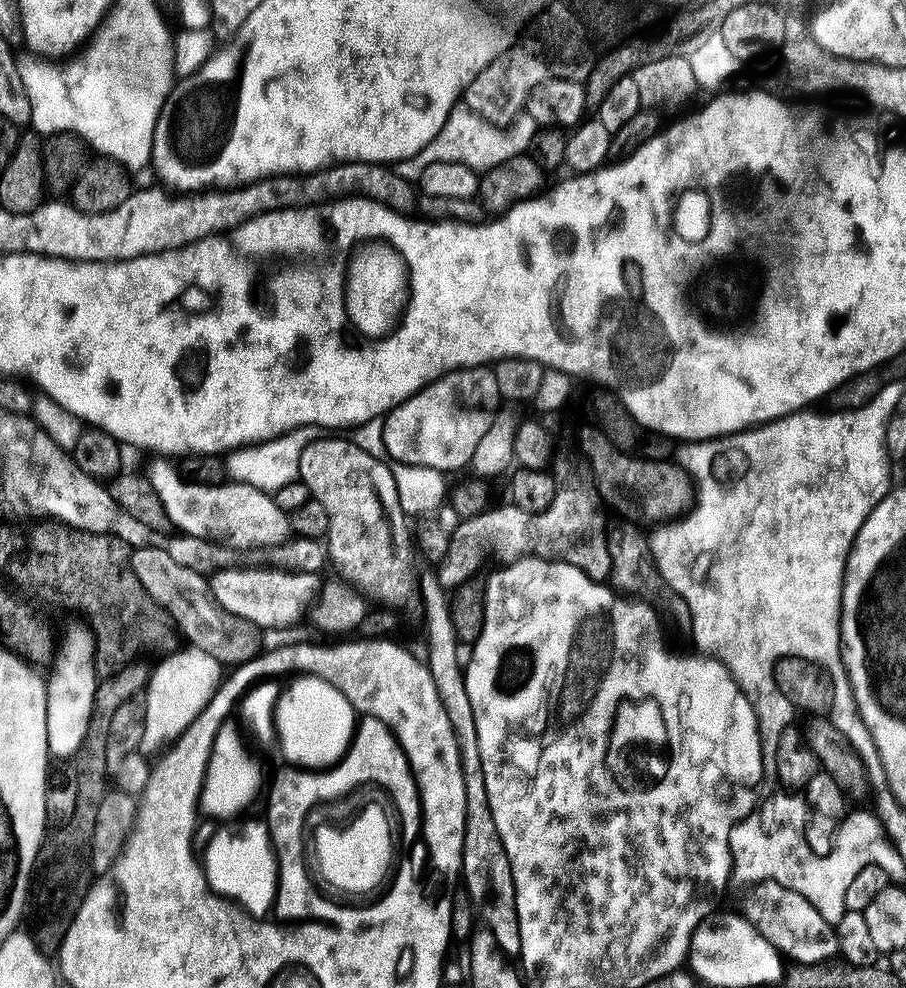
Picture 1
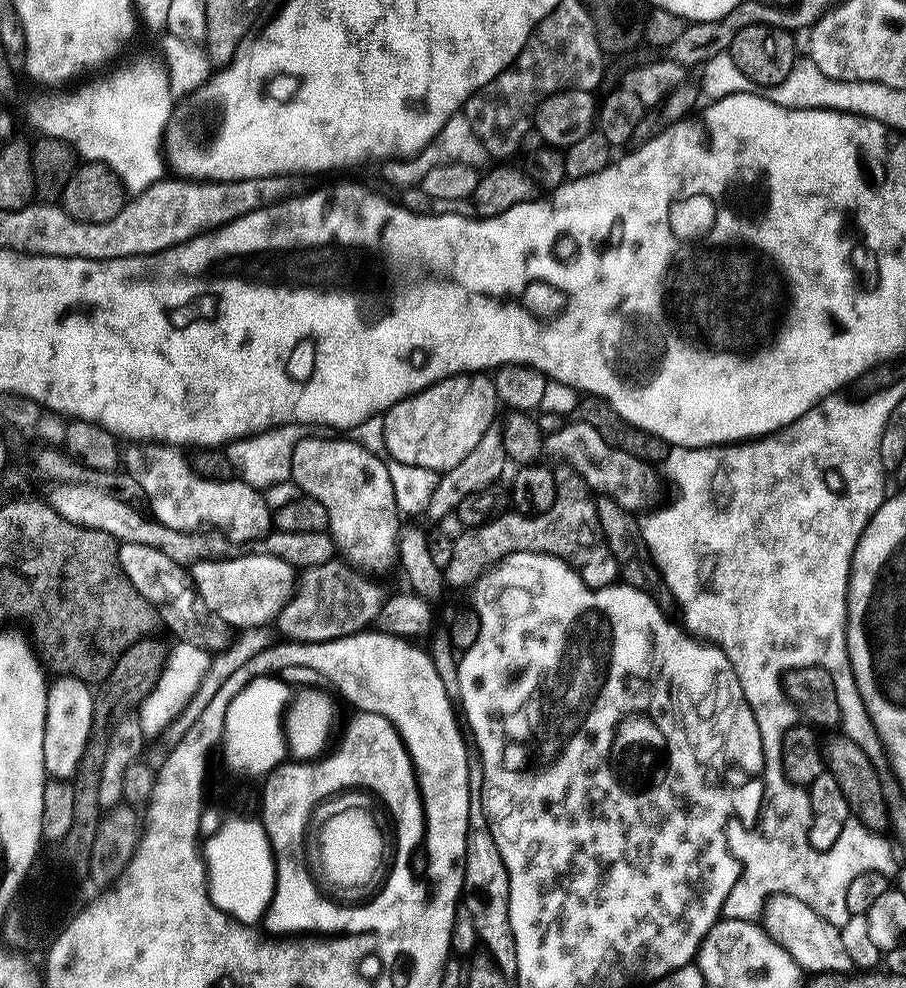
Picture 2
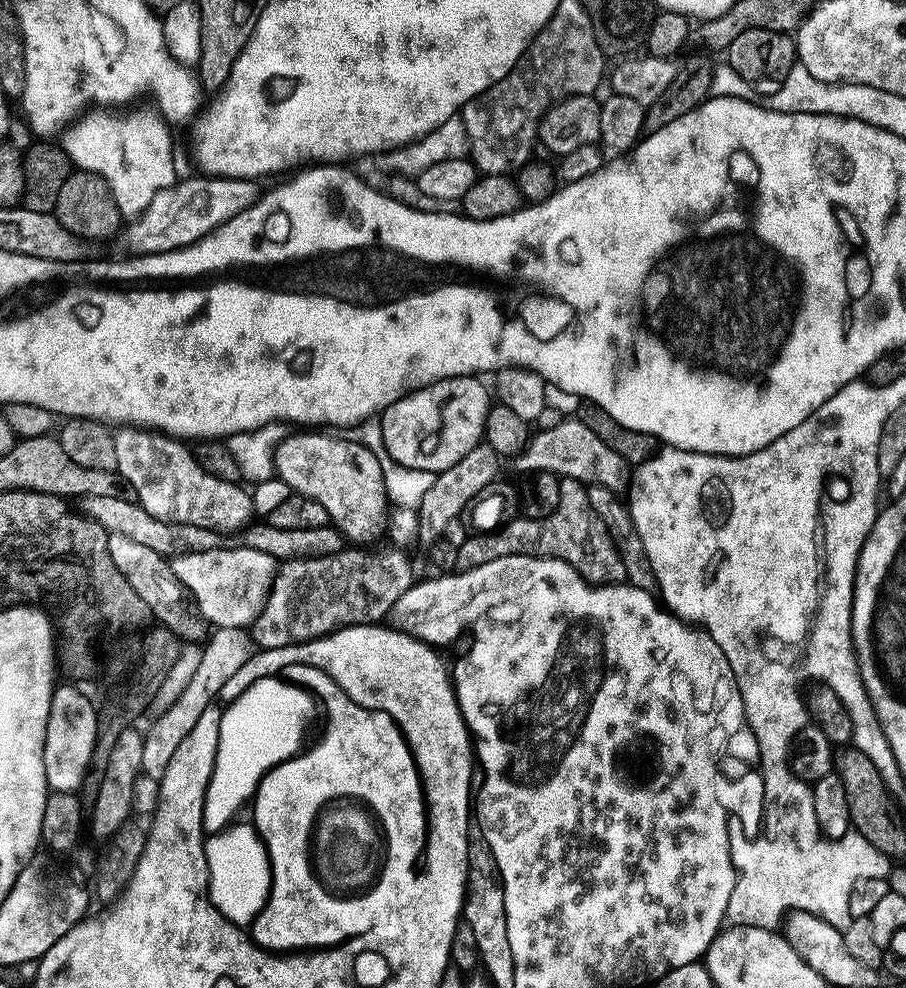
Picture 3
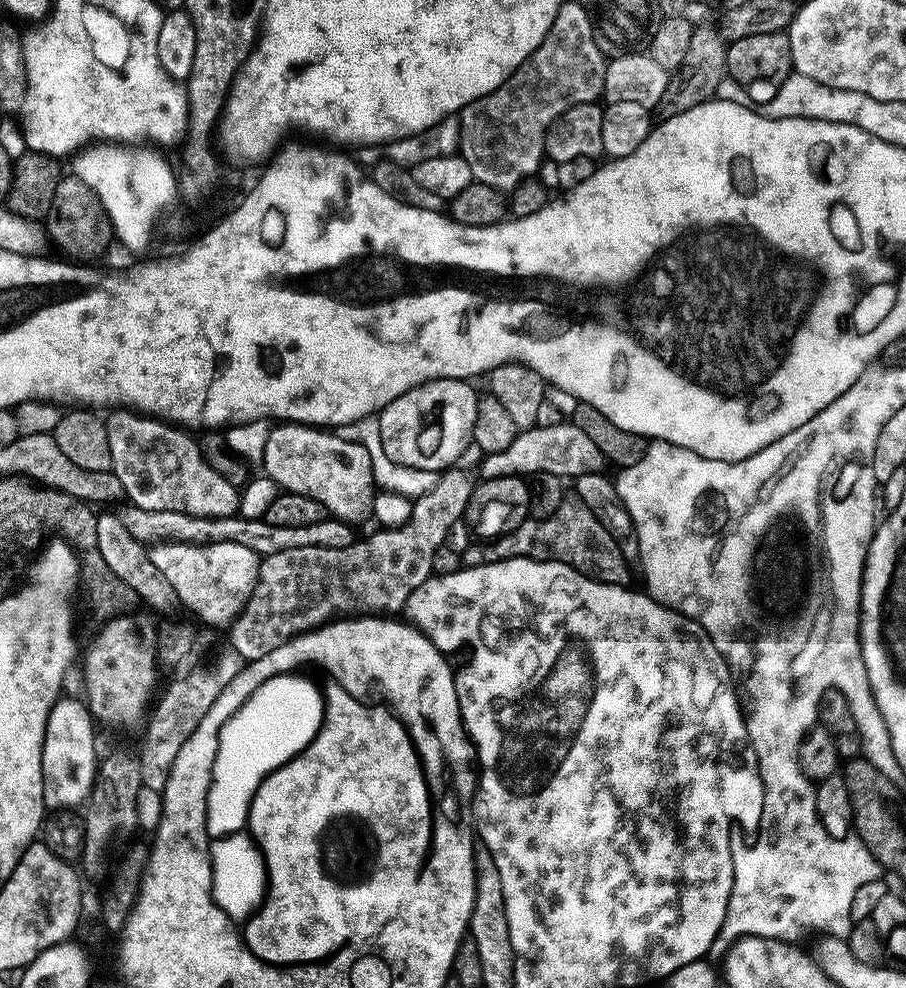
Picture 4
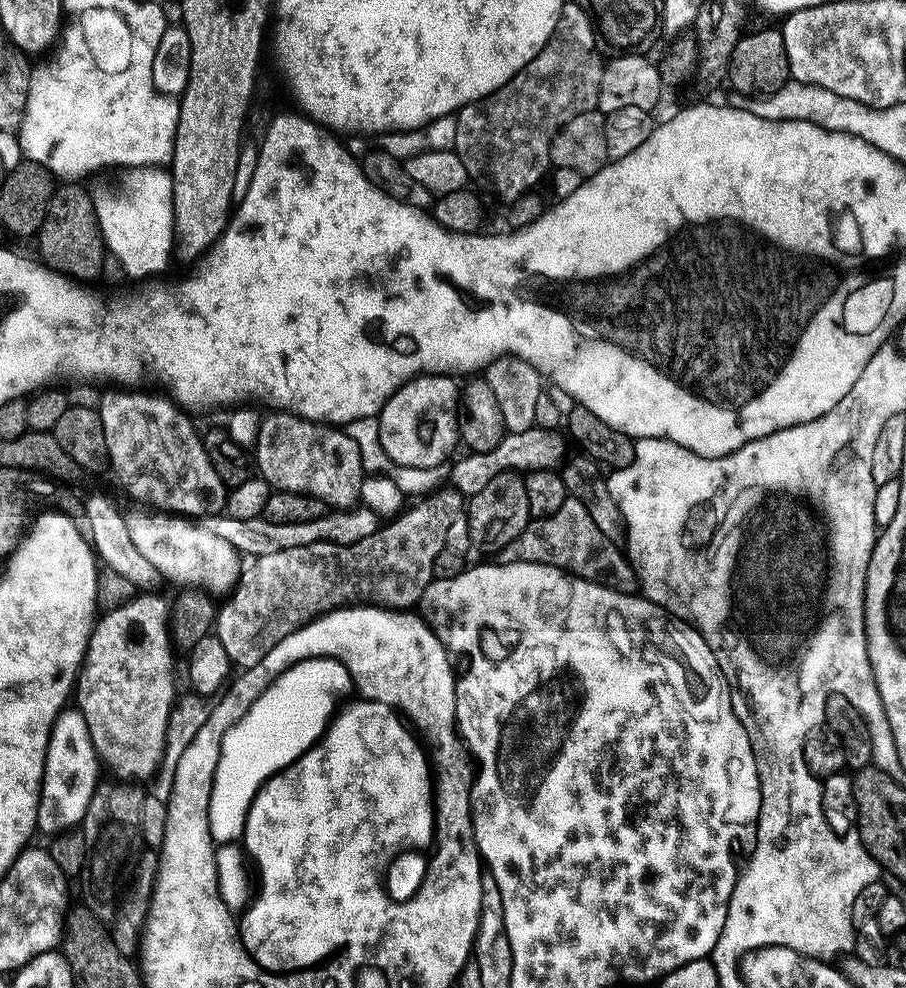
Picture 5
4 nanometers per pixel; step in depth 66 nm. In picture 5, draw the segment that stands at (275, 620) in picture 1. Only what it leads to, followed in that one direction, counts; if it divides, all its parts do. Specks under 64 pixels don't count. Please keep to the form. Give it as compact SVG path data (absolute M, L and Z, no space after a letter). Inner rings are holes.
M163 510L148 511L125 511L124 521L134 546L142 550L146 562L150 562L150 566L154 566L161 577L165 576L179 586L191 586L209 594L231 593L242 576L241 553L233 544L218 538L218 534L214 534L208 526L188 528L184 532L186 520L179 514L169 514Z

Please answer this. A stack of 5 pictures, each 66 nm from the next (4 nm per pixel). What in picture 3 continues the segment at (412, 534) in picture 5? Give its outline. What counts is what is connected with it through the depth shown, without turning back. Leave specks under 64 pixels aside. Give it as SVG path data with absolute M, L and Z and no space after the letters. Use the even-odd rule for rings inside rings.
M477 446L474 450L470 450L470 454L466 454L466 458L462 458L457 464L437 475L434 486L426 490L418 505L420 540L424 546L431 546L441 539L446 526L450 526L450 522L461 519L472 501L497 479L496 463L498 457L493 448ZM346 546L334 554L283 561L272 577L268 599L250 625L251 643L260 650L284 648L293 642L318 640L337 628L383 621L418 573L402 549L372 547L376 546Z

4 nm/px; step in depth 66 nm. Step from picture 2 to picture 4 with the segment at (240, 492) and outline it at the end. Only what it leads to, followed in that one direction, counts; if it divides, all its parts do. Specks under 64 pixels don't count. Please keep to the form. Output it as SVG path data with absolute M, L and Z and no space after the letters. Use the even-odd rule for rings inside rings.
M136 410L109 412L112 413L106 416L106 423L110 438L111 475L118 478L125 497L135 507L151 512L181 512L186 516L213 520L237 515L241 495L237 485L226 482L226 478L210 470L195 435L187 436L183 427Z

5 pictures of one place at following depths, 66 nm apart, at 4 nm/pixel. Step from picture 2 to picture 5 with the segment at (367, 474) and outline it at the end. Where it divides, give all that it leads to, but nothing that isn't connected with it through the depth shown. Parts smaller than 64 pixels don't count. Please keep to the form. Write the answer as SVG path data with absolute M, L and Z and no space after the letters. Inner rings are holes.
M276 410L271 414L273 416L265 415L261 419L260 429L256 434L254 468L259 479L281 492L301 492L318 498L324 501L325 505L336 510L353 507L360 499L362 453L358 450L356 443L348 437L347 431L315 420L304 420L300 416L293 416L292 413L283 410Z

